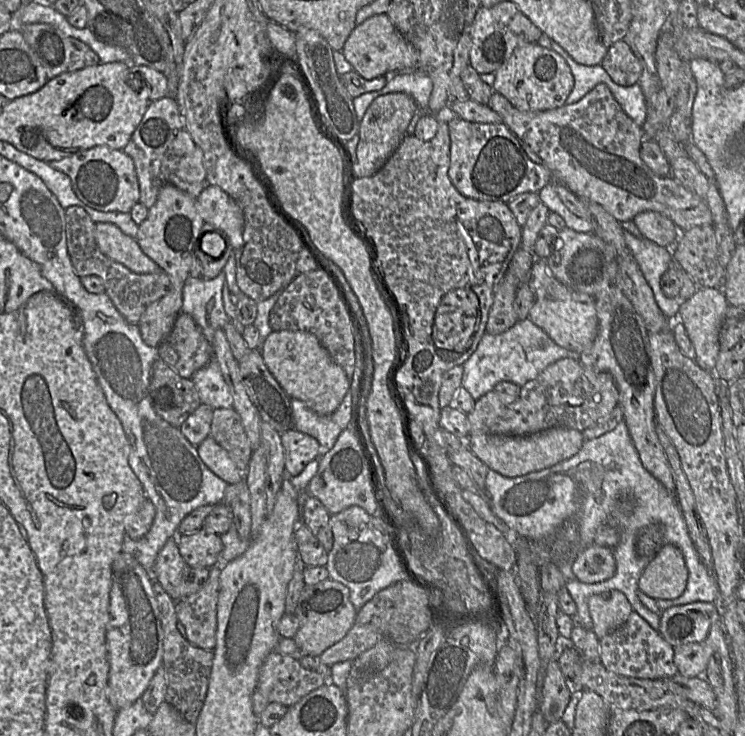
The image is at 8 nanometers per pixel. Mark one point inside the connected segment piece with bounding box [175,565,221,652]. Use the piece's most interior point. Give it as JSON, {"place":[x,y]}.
{"place":[197,613]}

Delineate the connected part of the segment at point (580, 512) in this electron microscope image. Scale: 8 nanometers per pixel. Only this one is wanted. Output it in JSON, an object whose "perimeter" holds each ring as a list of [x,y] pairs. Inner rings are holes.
{"perimeter":[[[621,421],[614,430],[585,441],[577,454],[549,468],[514,478],[502,476],[489,469],[484,495],[493,513],[520,537],[529,540],[543,539],[553,533],[567,518],[579,516],[581,549],[593,543],[596,530],[605,522],[615,502],[621,496],[634,500],[634,511],[621,530],[619,543],[612,548],[616,572],[611,578],[586,584],[578,581],[573,574],[574,561],[559,565],[559,570],[566,579],[565,588],[576,604],[577,615],[582,619],[582,627],[585,630],[593,630],[588,600],[595,594],[619,590],[633,608],[633,593],[637,594],[639,578],[652,560],[636,553],[635,540],[639,530],[651,523],[662,524],[664,544],[670,543],[680,549],[688,570],[686,588],[679,597],[671,600],[655,599],[659,611],[693,602],[714,603],[719,597],[716,577],[703,564],[697,553],[675,493],[669,492],[644,468],[624,421]]]}

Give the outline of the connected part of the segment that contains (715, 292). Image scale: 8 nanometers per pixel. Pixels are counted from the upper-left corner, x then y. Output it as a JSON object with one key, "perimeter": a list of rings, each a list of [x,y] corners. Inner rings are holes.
{"perimeter":[[[698,288],[690,299],[681,301],[676,318],[684,325],[686,333],[694,347],[695,363],[701,369],[714,372],[714,374],[715,365],[720,353],[720,329],[729,306],[722,289]]]}

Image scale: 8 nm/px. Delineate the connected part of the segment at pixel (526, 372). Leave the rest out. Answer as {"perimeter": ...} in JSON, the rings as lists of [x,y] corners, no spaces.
{"perimeter":[[[529,318],[518,320],[507,331],[491,335],[484,333],[477,349],[463,364],[461,387],[476,401],[494,390],[497,383],[509,381],[520,387],[537,376],[549,365],[563,358],[579,360],[580,354],[557,345]]]}

